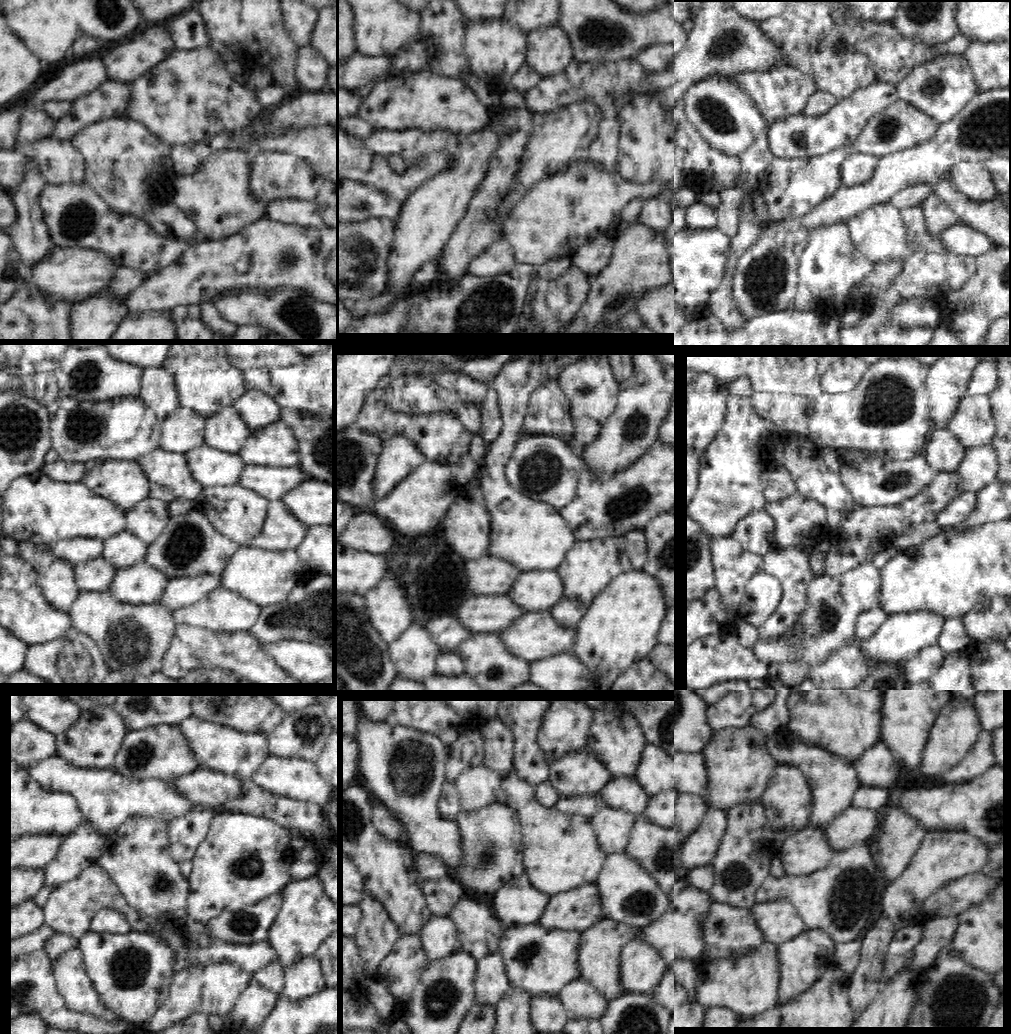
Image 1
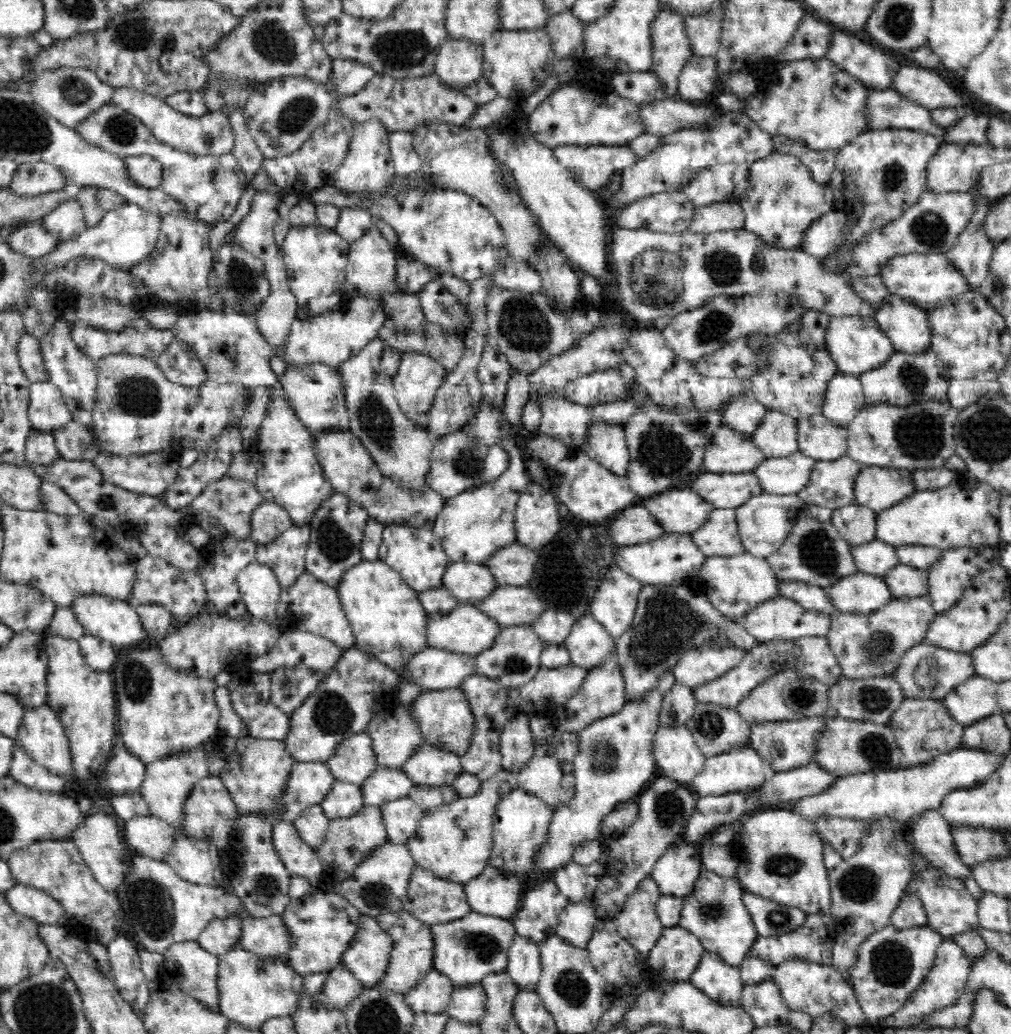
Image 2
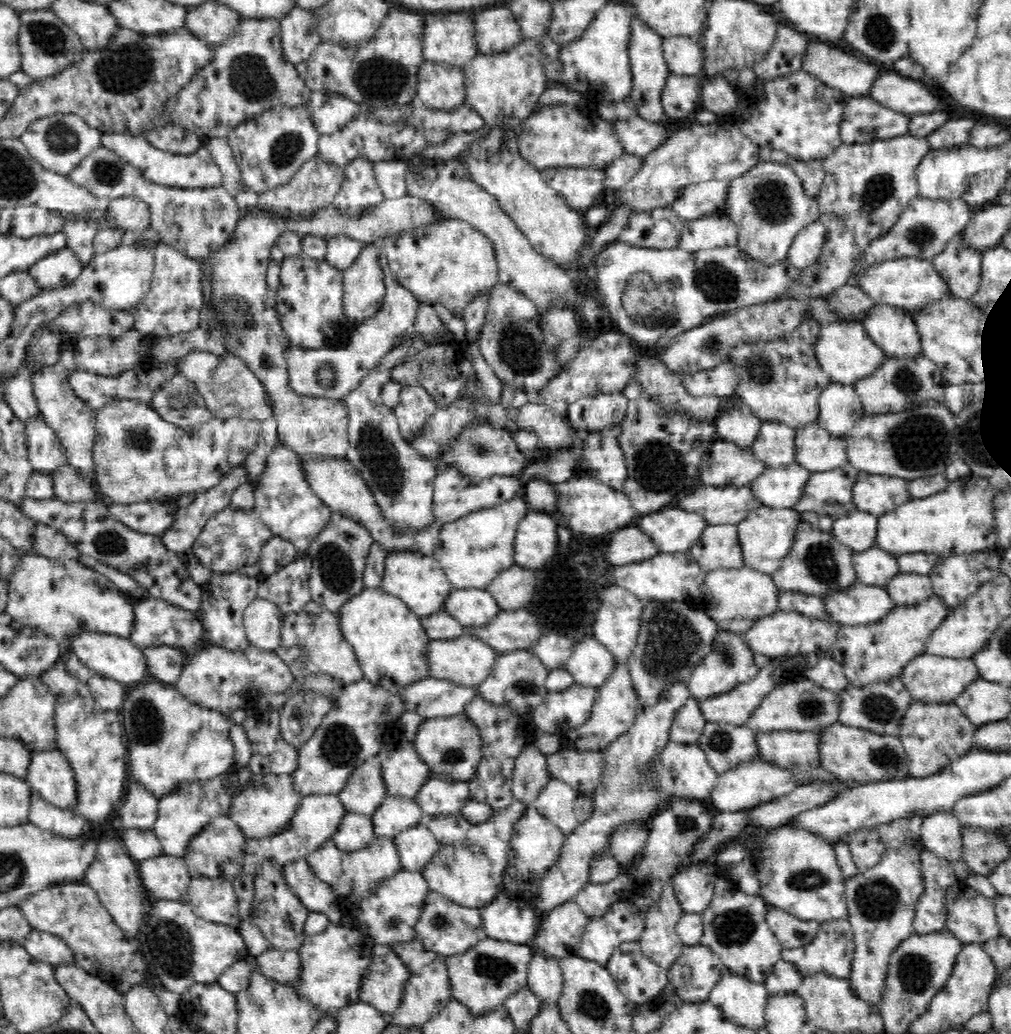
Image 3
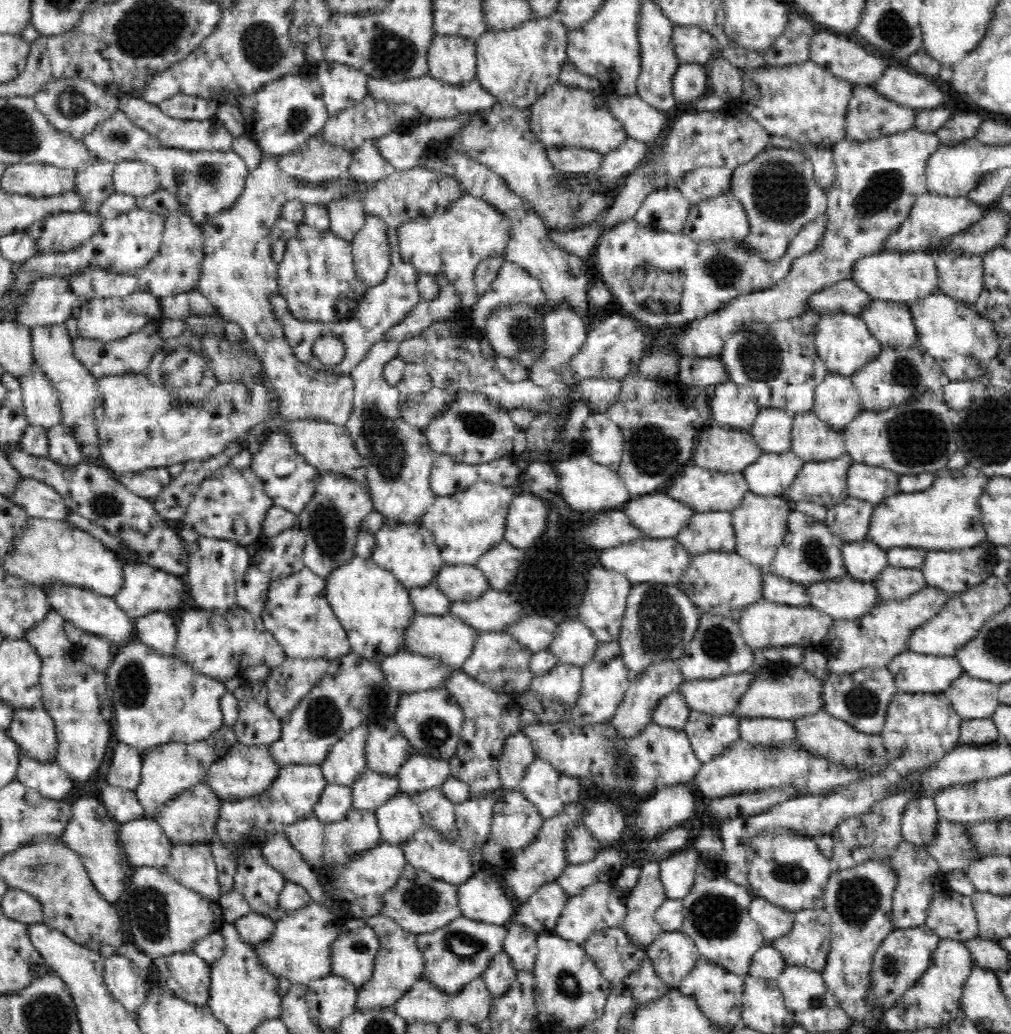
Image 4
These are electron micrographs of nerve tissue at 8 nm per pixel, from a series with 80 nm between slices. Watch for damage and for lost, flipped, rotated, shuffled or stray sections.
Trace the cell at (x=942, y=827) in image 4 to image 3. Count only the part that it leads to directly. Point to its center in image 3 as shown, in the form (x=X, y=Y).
(x=982, y=851)

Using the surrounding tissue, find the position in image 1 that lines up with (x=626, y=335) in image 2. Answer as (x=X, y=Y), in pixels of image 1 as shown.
(x=386, y=322)

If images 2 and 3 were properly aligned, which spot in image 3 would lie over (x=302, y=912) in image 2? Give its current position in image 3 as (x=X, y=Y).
(x=323, y=943)

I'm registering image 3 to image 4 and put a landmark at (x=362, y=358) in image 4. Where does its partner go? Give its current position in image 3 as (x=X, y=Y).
(x=360, y=387)

